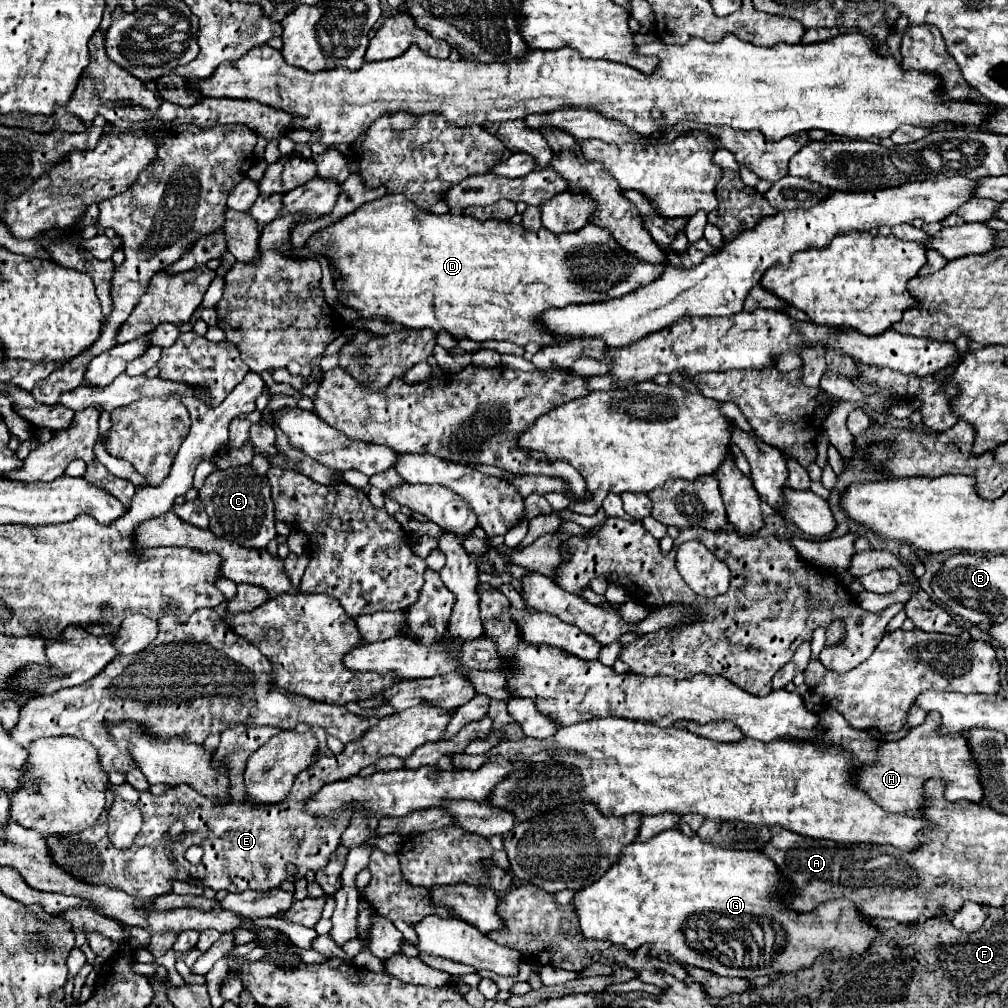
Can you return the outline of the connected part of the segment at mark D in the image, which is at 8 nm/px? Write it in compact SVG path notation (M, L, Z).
M400 194L386 195L360 206L354 214L346 216L344 220L338 220L336 224L330 224L322 232L316 232L308 240L306 246L312 248L316 254L326 254L332 260L334 268L338 270L338 280L334 282L334 288L338 290L340 300L344 304L348 304L350 308L358 310L364 318L378 318L378 316L382 316L382 318L390 318L394 322L400 322L400 324L404 324L408 328L430 328L436 334L446 330L448 334L452 334L458 340L476 336L476 338L470 338L470 340L476 340L476 342L508 340L508 342L514 342L518 346L526 346L528 342L536 342L540 346L548 346L548 344L556 342L556 336L548 334L546 328L540 326L542 312L546 312L548 308L562 308L562 306L568 306L568 304L592 304L592 302L606 302L606 300L612 300L612 298L622 298L622 296L630 294L632 290L638 290L638 288L658 280L664 274L664 268L666 268L664 264L654 264L652 266L650 262L638 260L628 250L624 250L620 244L616 244L616 240L612 238L612 234L608 230L598 228L594 224L586 224L580 232L568 232L564 236L556 236L554 232L548 232L546 228L540 228L538 232L528 232L528 230L524 230L524 226L512 224L512 222L496 222L496 220L480 222L480 220L464 216L464 214L458 214L458 216L454 216L454 214L436 216L436 214L424 212L422 208L418 208L414 202L406 200Z

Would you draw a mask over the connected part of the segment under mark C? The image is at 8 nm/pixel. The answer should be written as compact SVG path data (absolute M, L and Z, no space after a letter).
M234 466L226 470L214 470L198 490L200 500L210 516L210 530L246 548L266 548L266 544L276 536L274 528L274 504L270 498L268 478L258 474L252 466Z

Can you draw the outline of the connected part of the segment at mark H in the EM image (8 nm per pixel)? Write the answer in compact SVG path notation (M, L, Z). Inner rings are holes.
M930 712L922 726L916 726L908 732L906 738L896 742L882 742L876 756L878 762L872 766L862 766L856 770L858 786L872 796L872 800L886 812L920 812L926 806L924 784L930 778L944 780L946 796L950 800L970 800L982 802L984 790L980 786L980 770L972 758L968 738L964 732L958 734L940 734L938 728L942 718L938 712Z

